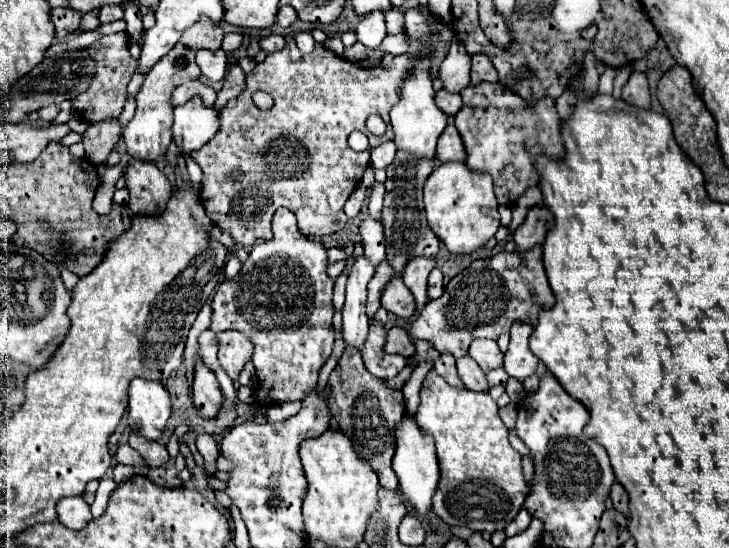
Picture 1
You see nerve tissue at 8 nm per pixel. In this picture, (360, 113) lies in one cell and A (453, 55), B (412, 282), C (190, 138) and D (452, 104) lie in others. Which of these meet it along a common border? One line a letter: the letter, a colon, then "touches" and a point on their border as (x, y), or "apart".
A: apart
B: apart
C: touches (212, 136)
D: apart

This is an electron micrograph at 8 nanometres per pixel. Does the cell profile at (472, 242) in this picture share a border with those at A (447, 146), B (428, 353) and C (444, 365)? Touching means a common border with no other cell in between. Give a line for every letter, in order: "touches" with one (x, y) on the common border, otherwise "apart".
A: touches (450, 161)
B: apart
C: apart

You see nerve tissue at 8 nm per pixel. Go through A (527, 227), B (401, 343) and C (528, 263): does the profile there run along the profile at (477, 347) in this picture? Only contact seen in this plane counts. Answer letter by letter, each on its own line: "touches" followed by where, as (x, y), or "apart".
A: apart
B: apart
C: touches (477, 339)

